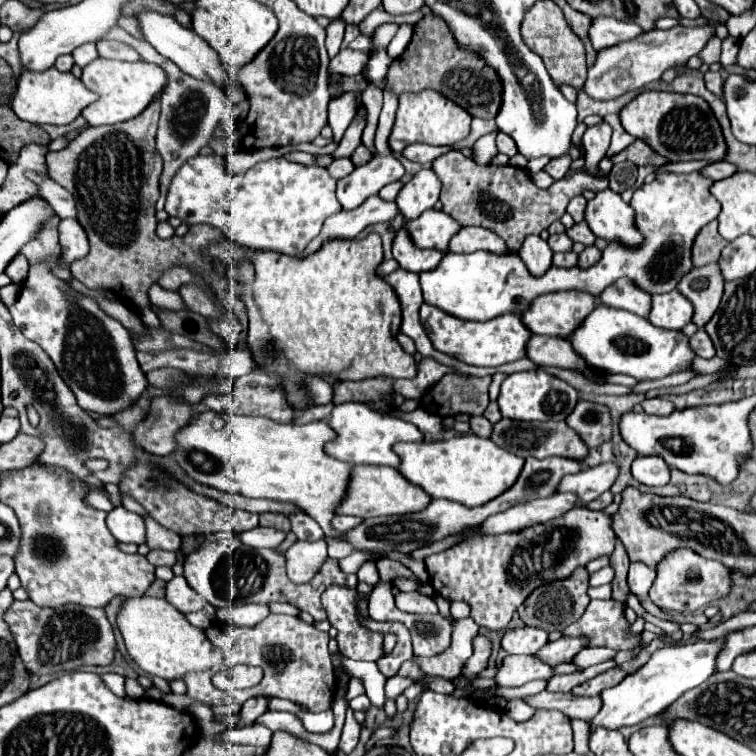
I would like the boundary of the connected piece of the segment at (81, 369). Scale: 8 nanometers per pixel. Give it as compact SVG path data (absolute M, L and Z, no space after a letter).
M45 264L29 268L29 276L9 312L23 336L37 342L51 356L83 410L97 416L115 416L131 408L149 386L135 358L131 334L123 324L107 316L91 298L55 278Z

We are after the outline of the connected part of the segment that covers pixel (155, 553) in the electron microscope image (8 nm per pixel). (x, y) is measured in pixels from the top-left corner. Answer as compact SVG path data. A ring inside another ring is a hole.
M151 550L147 554L147 560L153 566L173 566L175 560L177 560L177 554L175 552L167 552L167 550Z

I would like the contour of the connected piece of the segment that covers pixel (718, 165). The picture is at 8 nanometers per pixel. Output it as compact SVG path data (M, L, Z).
M721 160L721 162L715 162L715 164L709 164L709 166L701 168L699 174L701 174L701 176L707 176L707 178L711 178L711 180L721 180L721 178L731 176L735 170L737 170L737 168L735 168L733 164L729 164L727 160Z

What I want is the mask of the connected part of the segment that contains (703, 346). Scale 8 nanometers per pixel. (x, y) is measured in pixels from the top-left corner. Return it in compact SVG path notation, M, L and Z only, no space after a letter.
M699 330L699 332L697 332L695 336L691 336L689 340L691 340L691 348L695 350L697 356L701 356L701 358L713 358L713 356L715 356L715 348L713 348L711 338L707 336L705 330Z

